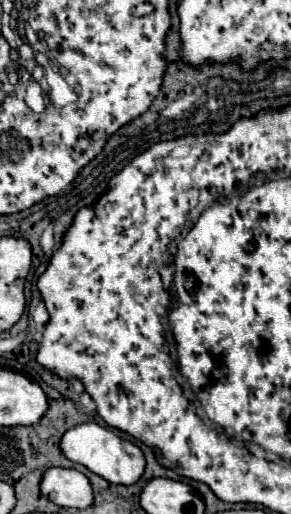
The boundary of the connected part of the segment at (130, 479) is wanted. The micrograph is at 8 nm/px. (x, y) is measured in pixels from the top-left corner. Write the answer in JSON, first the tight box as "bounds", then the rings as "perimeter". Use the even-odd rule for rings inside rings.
{"bounds":[60,422,146,486],"perimeter":[[[86,422],[86,424],[70,428],[62,436],[60,446],[62,446],[62,452],[66,454],[66,458],[86,466],[88,470],[92,470],[94,474],[102,476],[104,480],[108,480],[112,484],[126,484],[126,486],[136,484],[142,478],[144,468],[146,468],[144,452],[136,444],[122,440],[120,436],[112,434],[112,430],[102,428],[96,422]]]}

